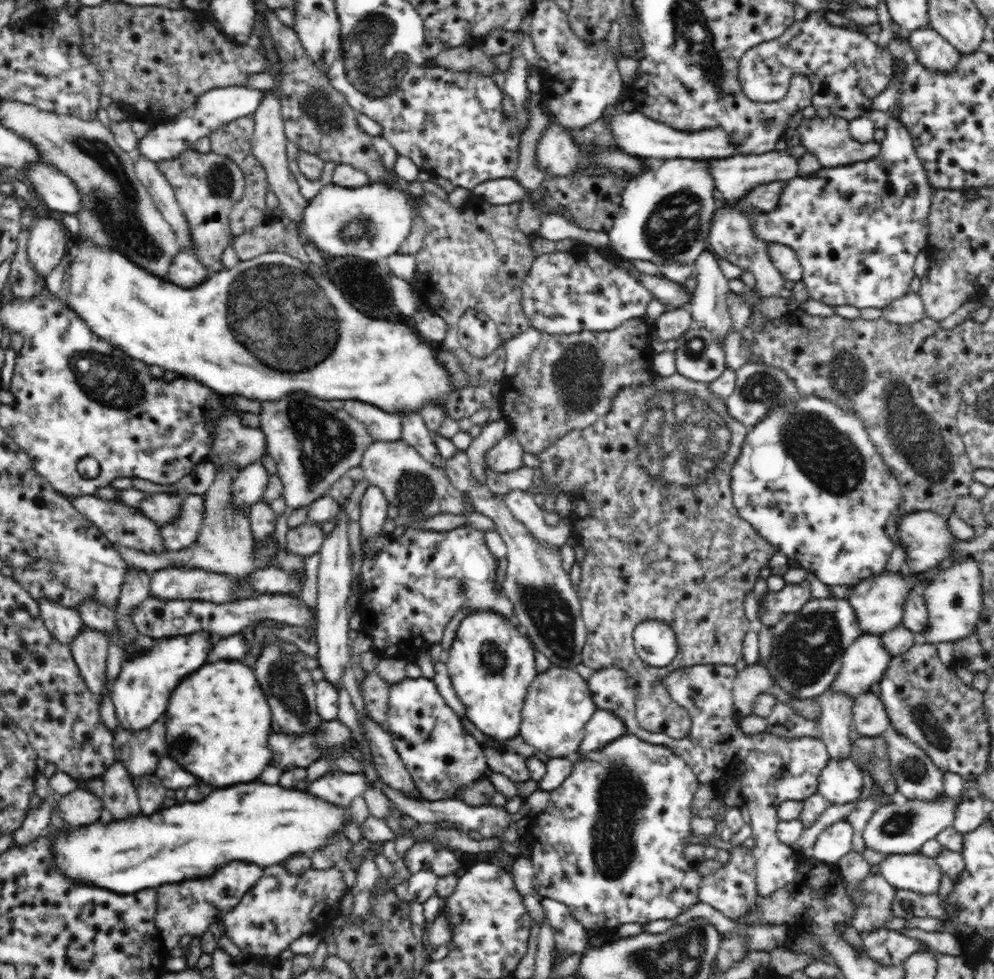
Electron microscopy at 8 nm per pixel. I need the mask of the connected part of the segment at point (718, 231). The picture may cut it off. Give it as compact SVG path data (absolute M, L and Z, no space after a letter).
M741 197L734 203L723 203L718 206L711 222L708 247L716 256L730 261L742 269L750 270L755 276L756 284L754 284L753 290L758 297L774 297L784 287L785 280L780 274L780 271L774 266L774 263L772 263L772 259L770 259L769 245L771 243L757 238L753 232L753 226L751 226L750 220L755 215L762 213L754 208L743 208L743 206L739 206L742 200L743 198Z

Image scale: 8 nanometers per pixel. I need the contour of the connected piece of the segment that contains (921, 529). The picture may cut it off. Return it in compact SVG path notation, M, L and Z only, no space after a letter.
M929 510L915 513L903 513L897 518L897 529L899 530L899 541L905 548L907 560L905 570L907 572L923 573L929 568L944 566L956 561L961 561L968 556L959 559L950 559L950 544L957 540L951 535L947 525L947 519L941 514Z

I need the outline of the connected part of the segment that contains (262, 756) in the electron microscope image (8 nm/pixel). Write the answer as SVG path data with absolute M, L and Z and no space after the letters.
M216 662L200 668L192 678L184 678L171 694L166 716L166 755L196 777L216 788L239 783L252 783L270 762L268 736L270 736L270 706L254 676L254 670L240 662Z

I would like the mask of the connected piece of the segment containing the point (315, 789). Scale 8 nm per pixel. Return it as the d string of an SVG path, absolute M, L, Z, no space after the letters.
M343 771L329 772L311 783L304 792L322 798L340 807L349 807L356 796L363 795L368 788L367 777L360 773Z

